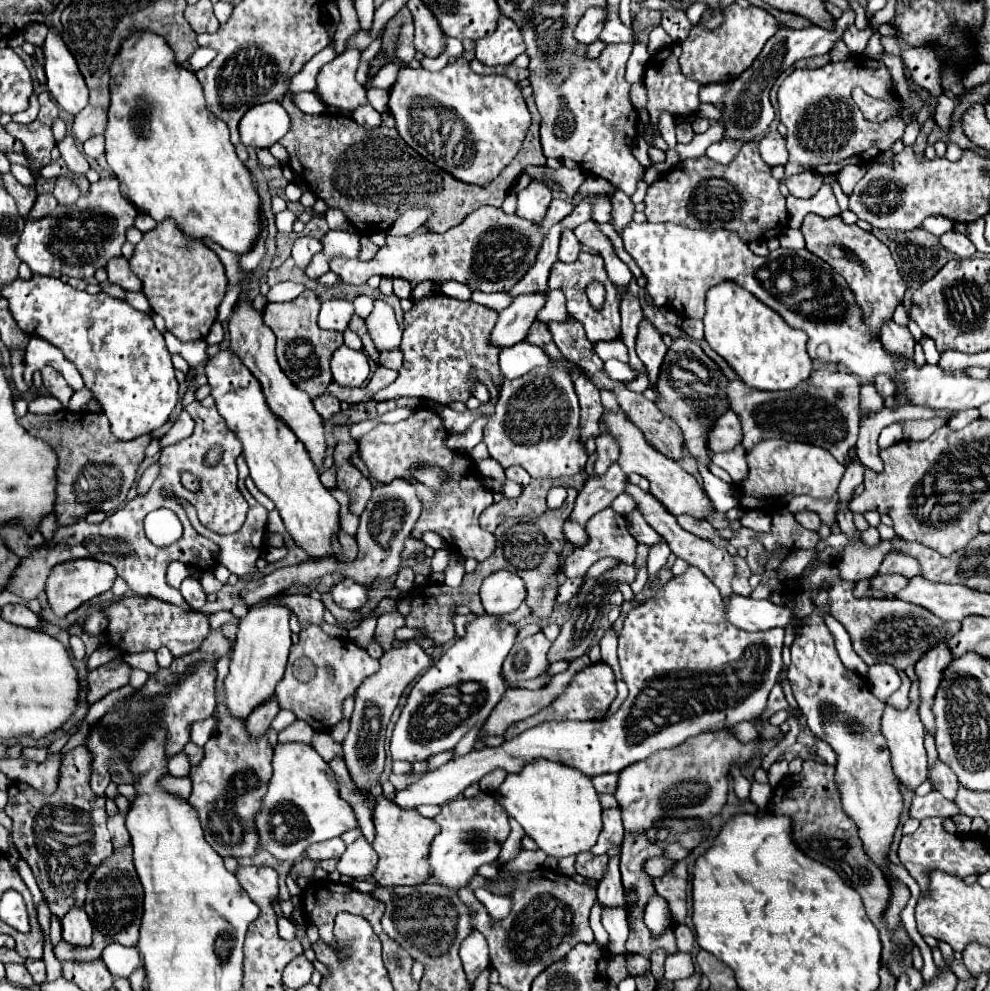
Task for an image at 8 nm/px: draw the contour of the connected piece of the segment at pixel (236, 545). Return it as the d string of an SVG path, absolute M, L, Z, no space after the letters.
M239 456L237 458L237 468L239 468L239 492L245 496L247 504L249 504L249 510L247 510L247 518L245 518L245 524L235 532L235 534L229 534L229 536L221 536L221 534L215 534L211 530L207 530L205 526L197 526L197 532L213 542L217 542L221 546L221 554L219 554L219 564L223 564L231 574L243 578L251 572L255 572L255 562L257 558L263 554L263 548L265 548L265 534L267 534L267 510L249 494L249 490L245 488L245 478L249 476L249 470L247 470L247 464L245 464L245 458Z

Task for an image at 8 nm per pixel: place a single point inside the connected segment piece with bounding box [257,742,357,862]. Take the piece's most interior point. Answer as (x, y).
(303, 788)

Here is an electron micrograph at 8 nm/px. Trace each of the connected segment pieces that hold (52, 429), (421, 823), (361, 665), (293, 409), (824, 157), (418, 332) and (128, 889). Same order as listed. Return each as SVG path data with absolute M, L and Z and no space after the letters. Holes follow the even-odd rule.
M65 408L47 416L35 416L27 412L19 422L33 436L47 440L59 454L55 516L61 526L75 524L89 512L119 510L125 504L127 492L135 482L135 474L145 458L145 450L153 440L151 434L133 440L119 440L117 436L113 436L109 420L103 412L83 414L69 410L69 432Z
M383 796L377 798L373 820L375 820L375 830L377 830L373 848L379 854L379 864L373 874L377 884L379 886L425 884L433 874L427 858L429 858L433 838L441 832L439 824L431 818L423 818L417 810L397 808L397 804L389 804L389 800L385 800Z
M309 624L299 632L299 642L291 646L287 670L283 680L277 684L275 694L279 696L281 708L291 710L299 720L307 720L307 724L317 732L329 732L343 720L345 698L355 694L361 682L377 670L379 660L373 660L351 640L327 636L319 626ZM329 670L333 670L333 676L329 676Z
M241 302L235 310L233 310L233 318L229 322L229 334L231 334L231 344L229 350L243 362L243 366L249 368L249 372L259 380L263 396L267 400L269 410L281 418L291 430L293 434L305 444L309 458L313 460L313 464L317 468L323 468L323 460L325 460L325 450L327 450L327 442L325 442L325 428L323 428L323 418L315 412L313 408L313 400L309 398L309 394L301 392L279 368L277 358L275 358L275 336L273 332L269 332L269 328L265 328L261 314L251 306L251 302Z
M865 54L851 56L851 60L845 62L829 62L815 70L795 70L783 80L777 96L779 118L787 126L789 162L785 166L785 178L801 172L817 172L823 176L837 174L847 164L867 166L903 136L905 124L901 124L901 120L877 124L863 118L851 98L851 90L855 86L879 100L889 100L889 96L893 96L889 70L881 60L871 60Z
M433 294L415 302L413 310L405 314L405 330L399 350L403 352L403 366L399 378L387 386L387 391L379 391L376 401L385 401L401 396L417 396L425 400L435 400L439 404L465 402L469 398L469 382L475 380L473 370L487 370L497 386L503 384L499 372L499 348L489 344L489 332L497 322L497 312L479 306L475 302L455 300L443 294Z
M131 846L119 848L97 868L97 872L89 880L89 892L87 892L87 912L95 912L93 918L93 944L89 948L73 948L71 944L59 942L57 948L53 948L55 958L59 962L65 960L97 960L103 952L103 948L111 942L123 944L123 946L137 946L139 940L139 926L141 926L141 914L143 914L143 888L137 878L133 858L131 858Z

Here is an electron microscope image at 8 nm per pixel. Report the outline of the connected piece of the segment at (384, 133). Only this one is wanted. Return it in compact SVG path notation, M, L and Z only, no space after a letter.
M529 96L529 112L533 122L521 144L521 150L511 160L511 164L487 186L471 186L453 180L445 170L429 164L413 148L409 148L397 134L397 128L377 128L363 130L353 118L341 114L303 114L287 98L283 98L283 108L289 112L291 128L281 138L281 144L289 152L289 166L303 178L309 190L321 198L329 208L339 208L351 226L361 236L371 236L375 232L385 232L391 228L395 218L405 212L405 208L433 208L435 216L431 220L455 220L455 226L465 220L479 206L501 206L503 198L509 194L513 180L527 166L545 166L545 156L539 144L539 124L541 116L535 108L533 96Z

